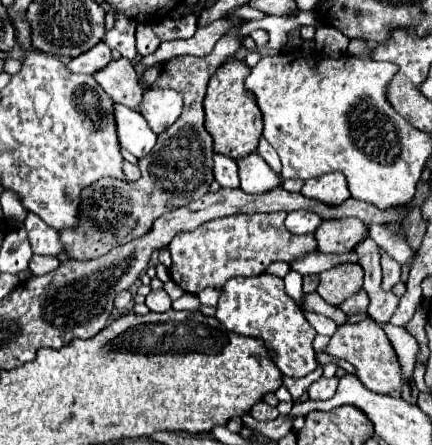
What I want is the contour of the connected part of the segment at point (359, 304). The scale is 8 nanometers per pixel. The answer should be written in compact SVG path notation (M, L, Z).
M361 290L355 296L351 296L349 300L345 300L341 304L341 308L345 314L365 314L369 308L369 294L365 290Z

